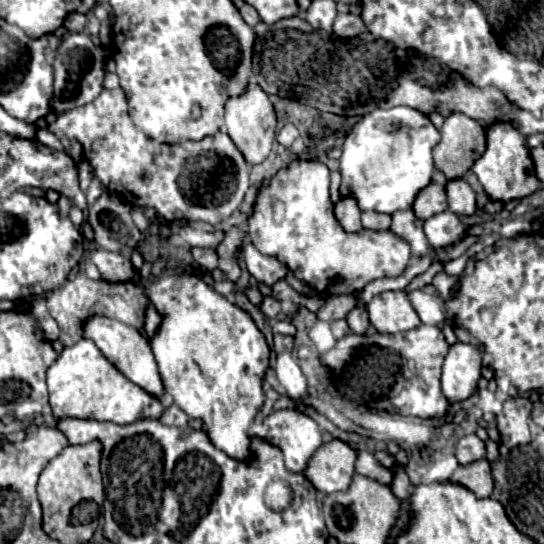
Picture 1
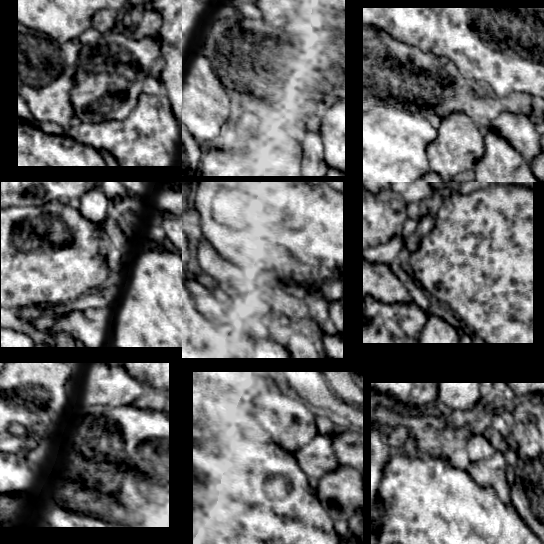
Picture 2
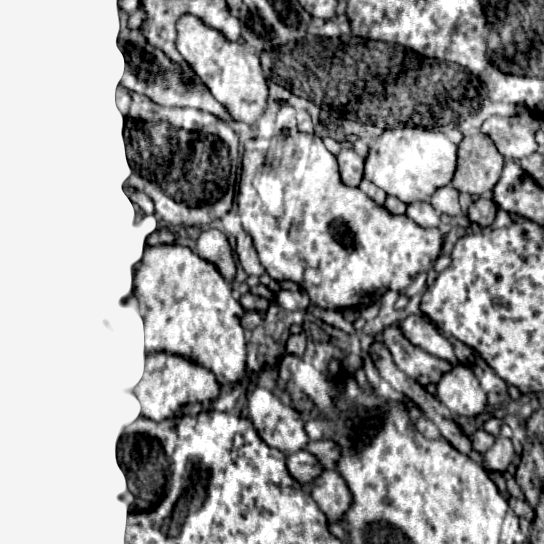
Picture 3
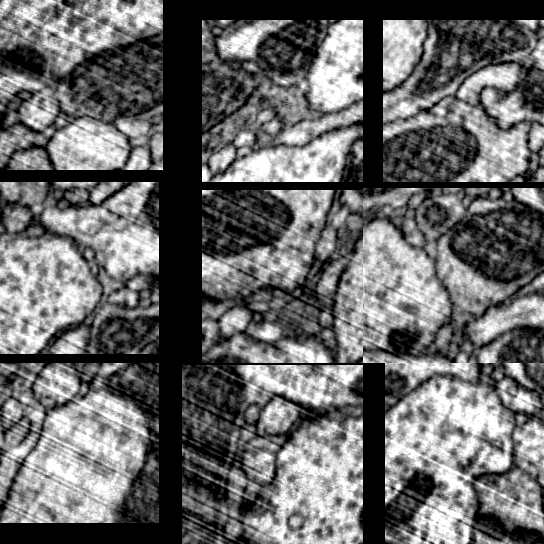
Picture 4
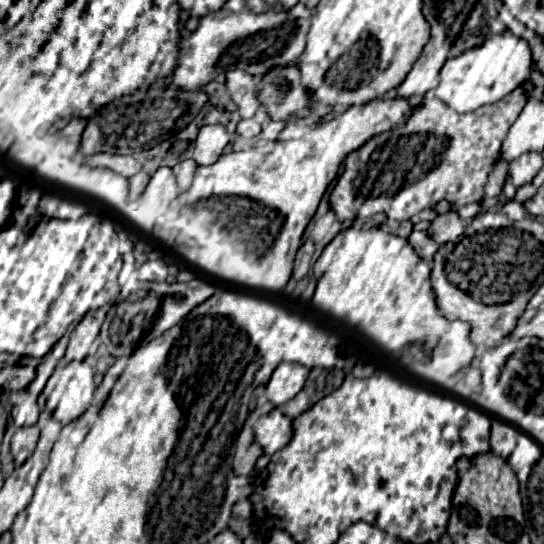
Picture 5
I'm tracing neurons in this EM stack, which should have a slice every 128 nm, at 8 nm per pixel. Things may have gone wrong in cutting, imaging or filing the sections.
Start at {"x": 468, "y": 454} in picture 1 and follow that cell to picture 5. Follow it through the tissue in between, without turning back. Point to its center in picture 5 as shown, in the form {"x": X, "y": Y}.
{"x": 23, "y": 441}

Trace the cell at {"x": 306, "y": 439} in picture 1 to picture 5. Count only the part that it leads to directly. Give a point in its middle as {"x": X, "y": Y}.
{"x": 288, "y": 381}

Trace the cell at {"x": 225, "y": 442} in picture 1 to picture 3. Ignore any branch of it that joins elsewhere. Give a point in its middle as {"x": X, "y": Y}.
{"x": 179, "y": 304}

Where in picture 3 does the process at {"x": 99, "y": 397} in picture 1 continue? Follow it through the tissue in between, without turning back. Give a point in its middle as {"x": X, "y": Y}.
{"x": 156, "y": 385}

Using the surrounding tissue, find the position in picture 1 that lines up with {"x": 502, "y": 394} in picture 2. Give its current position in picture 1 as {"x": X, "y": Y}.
{"x": 502, "y": 391}

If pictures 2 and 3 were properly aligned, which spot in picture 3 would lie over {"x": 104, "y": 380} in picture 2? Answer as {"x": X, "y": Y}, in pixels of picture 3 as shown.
{"x": 145, "y": 395}

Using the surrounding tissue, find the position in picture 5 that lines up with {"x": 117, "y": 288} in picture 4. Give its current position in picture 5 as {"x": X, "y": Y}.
{"x": 142, "y": 270}

